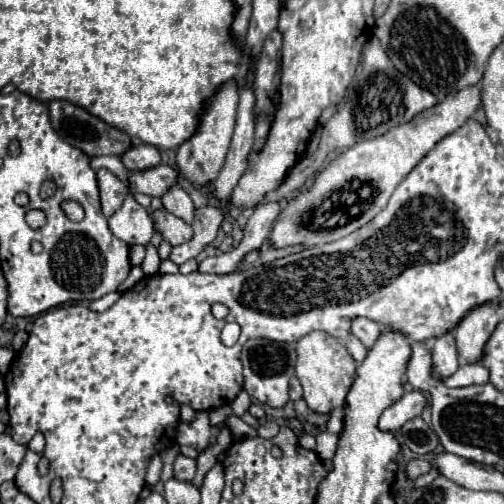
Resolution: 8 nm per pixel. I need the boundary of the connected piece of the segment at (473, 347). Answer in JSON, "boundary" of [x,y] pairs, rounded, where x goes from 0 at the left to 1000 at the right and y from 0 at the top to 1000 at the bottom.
{"boundary":[[[974,603],[946,607],[935,615],[903,651],[903,679],[911,706],[927,722],[950,722],[958,710],[962,679],[974,671],[990,643],[990,627]]]}

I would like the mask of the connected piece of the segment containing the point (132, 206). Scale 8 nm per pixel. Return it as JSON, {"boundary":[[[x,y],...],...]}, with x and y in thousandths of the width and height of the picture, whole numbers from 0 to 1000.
{"boundary":[[[256,385],[244,409],[224,429],[216,429],[216,456],[256,488],[292,488],[304,464],[304,437],[296,421],[280,405],[272,405]]]}

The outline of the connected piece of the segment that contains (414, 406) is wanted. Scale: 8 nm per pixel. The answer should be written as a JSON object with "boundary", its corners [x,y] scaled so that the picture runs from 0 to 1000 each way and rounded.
{"boundary":[[[815,774],[808,778],[792,798],[784,798],[776,810],[768,810],[760,817],[760,825],[752,829],[752,849],[756,853],[792,853],[808,833],[835,825],[835,817],[847,806],[847,790],[835,774]]]}

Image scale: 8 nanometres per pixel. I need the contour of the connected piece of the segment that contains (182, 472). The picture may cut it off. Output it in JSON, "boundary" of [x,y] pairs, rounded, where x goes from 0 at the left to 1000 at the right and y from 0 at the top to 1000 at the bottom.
{"boundary":[[[355,901],[347,909],[347,948],[355,952],[383,952],[387,937],[391,937],[391,917],[383,909],[371,909],[363,901]]]}

